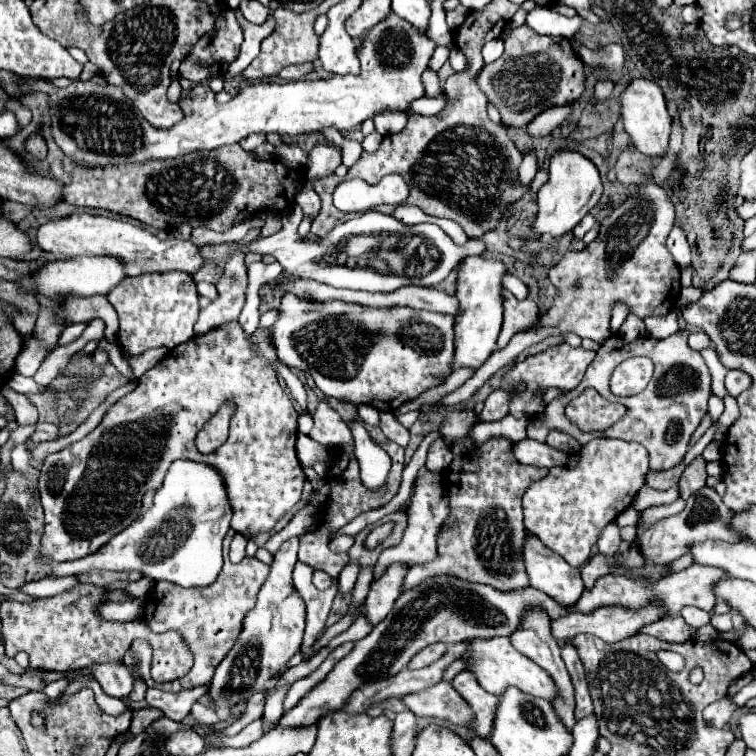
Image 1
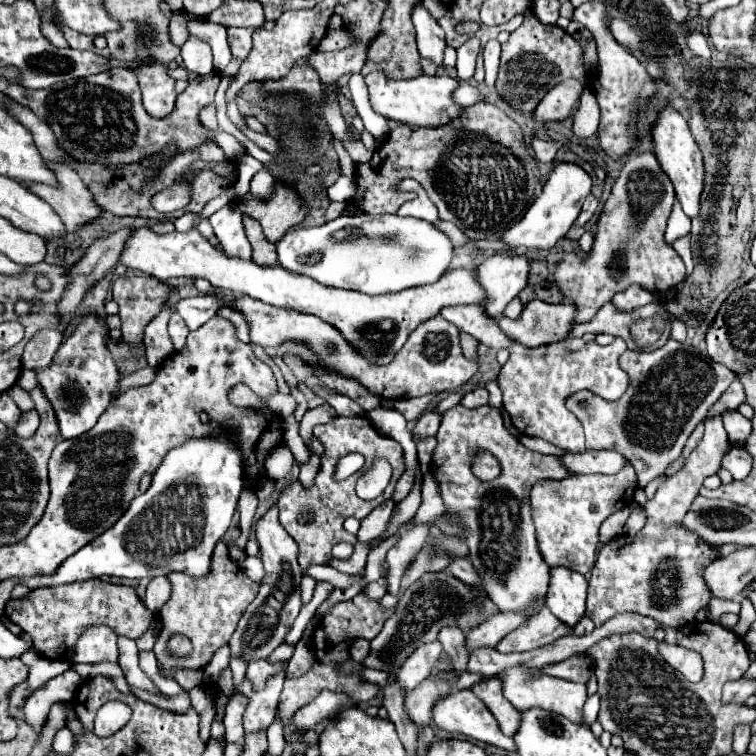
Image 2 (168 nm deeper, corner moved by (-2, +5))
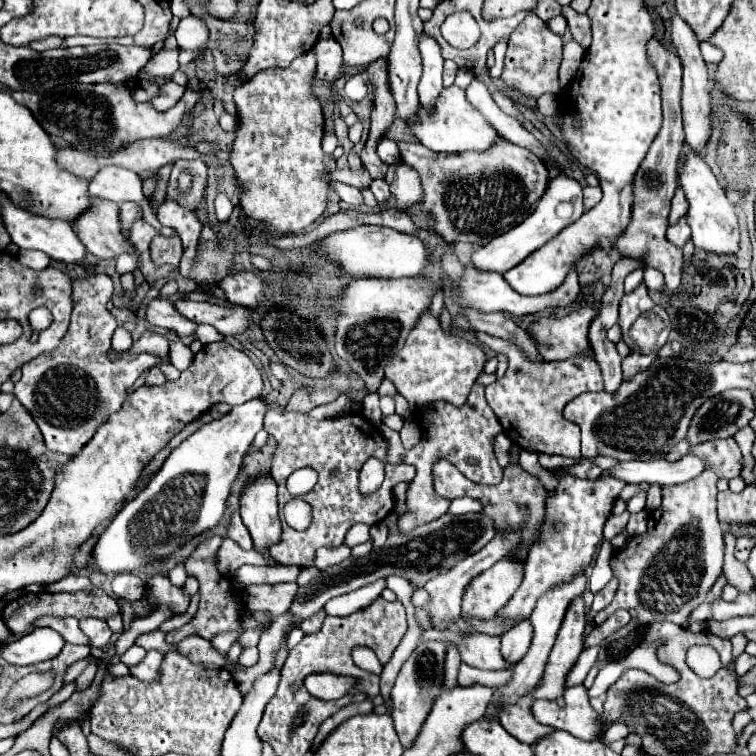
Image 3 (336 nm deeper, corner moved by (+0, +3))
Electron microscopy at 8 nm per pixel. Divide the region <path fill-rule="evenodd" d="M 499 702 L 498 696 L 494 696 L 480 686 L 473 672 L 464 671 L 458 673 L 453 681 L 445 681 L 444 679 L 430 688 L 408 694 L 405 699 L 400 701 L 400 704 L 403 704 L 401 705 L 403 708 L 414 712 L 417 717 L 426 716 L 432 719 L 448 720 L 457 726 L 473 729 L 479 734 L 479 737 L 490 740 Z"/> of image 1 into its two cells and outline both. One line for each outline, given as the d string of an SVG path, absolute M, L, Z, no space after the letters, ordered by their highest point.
M470 671L458 673L457 677L451 681L451 685L474 712L476 721L472 722L472 729L479 734L479 737L490 740L497 705L500 702L499 697L485 691L477 681L476 675Z
M445 679L430 688L408 694L400 704L403 704L401 705L403 708L414 712L417 717L448 720L457 726L469 729L472 729L472 722L476 721L467 701L462 699L459 692L456 692L451 681L445 681Z

